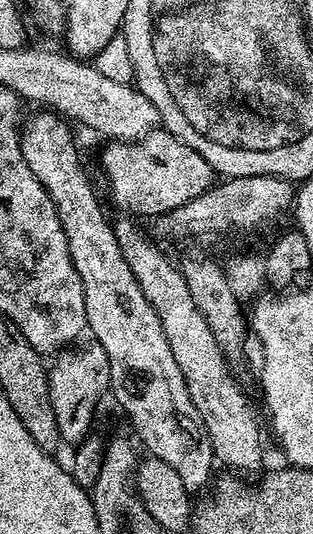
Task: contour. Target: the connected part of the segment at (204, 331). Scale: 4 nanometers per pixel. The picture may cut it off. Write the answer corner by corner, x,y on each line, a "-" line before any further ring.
117,218
112,224
114,237
118,237
122,257
126,257
126,265
130,265
142,293
150,301
154,313
158,313
158,321
162,321
166,341
170,341
170,353
174,353
174,361
178,361
178,369
182,369
182,377
190,389
190,401
194,401
194,409
198,409
212,442
213,456
228,466
225,468
236,473
258,470
264,463
264,447
260,444
260,423
256,420
256,411
244,396
243,389
236,384
228,368
230,360
214,338
214,329
206,325
202,309
194,305
186,277
173,260
171,263
160,252
163,250
149,238
145,228
143,231
136,224
139,222
135,218
120,218
124,219

